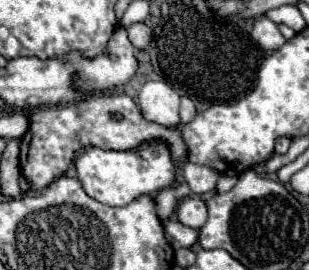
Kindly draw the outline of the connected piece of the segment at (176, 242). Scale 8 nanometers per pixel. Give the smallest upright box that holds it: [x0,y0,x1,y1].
[163,218,197,248]

